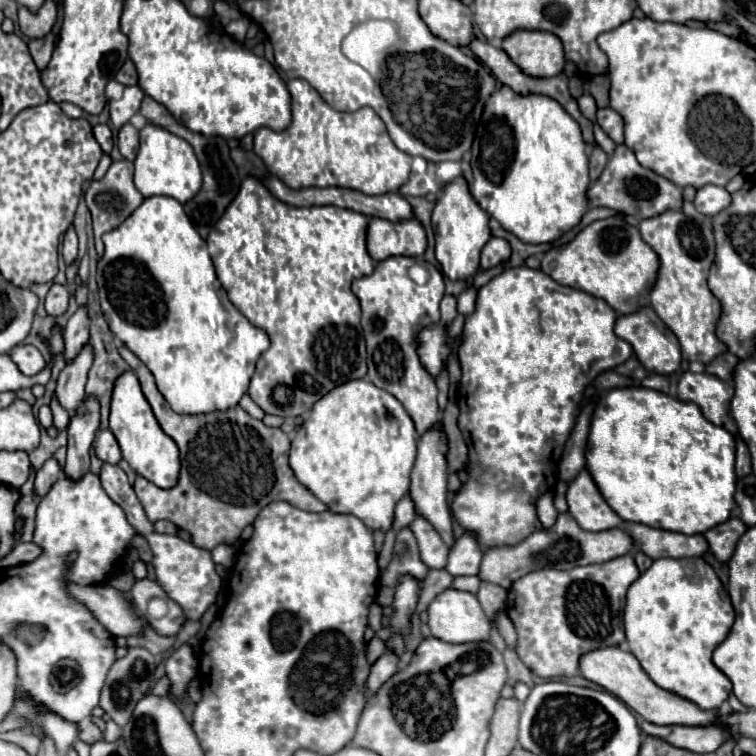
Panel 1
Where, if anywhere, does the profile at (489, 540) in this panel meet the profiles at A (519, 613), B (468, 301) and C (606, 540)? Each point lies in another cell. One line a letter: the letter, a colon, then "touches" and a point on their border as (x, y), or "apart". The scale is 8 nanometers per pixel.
A: apart
B: touches (475, 305)
C: touches (513, 543)

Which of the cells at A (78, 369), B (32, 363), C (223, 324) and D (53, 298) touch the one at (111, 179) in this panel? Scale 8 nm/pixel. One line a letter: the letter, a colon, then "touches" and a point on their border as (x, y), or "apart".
A: apart
B: apart
C: touches (117, 226)
D: apart

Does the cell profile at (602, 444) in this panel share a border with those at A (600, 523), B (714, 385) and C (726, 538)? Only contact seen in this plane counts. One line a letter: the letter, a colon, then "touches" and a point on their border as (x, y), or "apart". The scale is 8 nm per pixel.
A: touches (602, 495)
B: touches (700, 410)
C: touches (718, 525)

